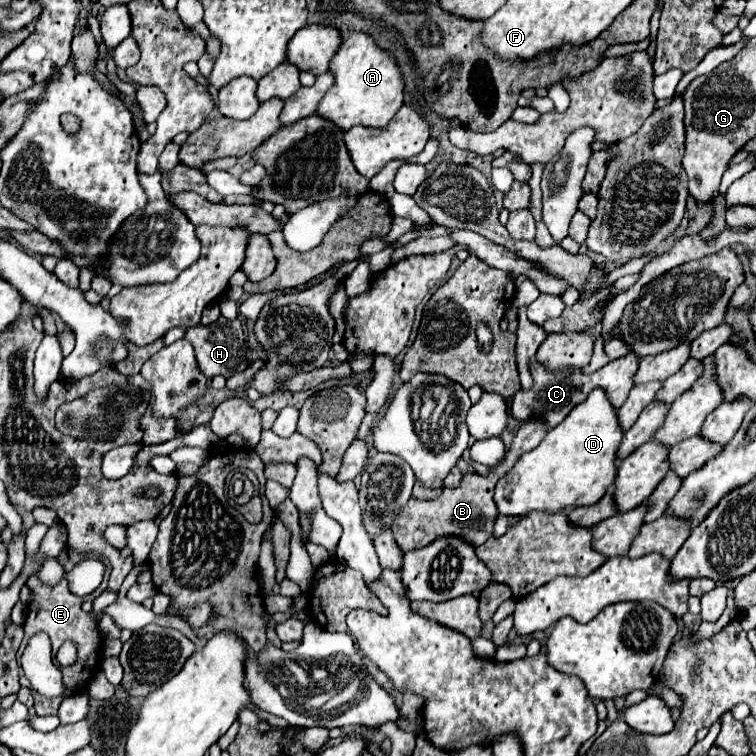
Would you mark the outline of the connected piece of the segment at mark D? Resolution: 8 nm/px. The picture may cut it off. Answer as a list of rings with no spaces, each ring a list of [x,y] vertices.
[[[594,389],[584,403],[576,405],[560,425],[546,433],[536,449],[524,453],[498,481],[494,491],[498,513],[504,517],[524,517],[530,511],[560,513],[568,507],[594,505],[606,495],[616,477],[616,449],[622,435],[608,397],[604,397],[602,389]]]

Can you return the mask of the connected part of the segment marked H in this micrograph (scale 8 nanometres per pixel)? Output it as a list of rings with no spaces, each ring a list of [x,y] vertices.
[[[220,317],[218,321],[214,321],[208,327],[190,327],[186,331],[186,339],[194,345],[196,351],[196,361],[198,361],[198,369],[206,379],[212,379],[216,375],[222,375],[226,379],[230,379],[232,375],[244,371],[248,367],[248,359],[246,359],[246,341],[244,341],[244,331],[242,331],[242,323],[238,319],[228,321],[226,317]]]

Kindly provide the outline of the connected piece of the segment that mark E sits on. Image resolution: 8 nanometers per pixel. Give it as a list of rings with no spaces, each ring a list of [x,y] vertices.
[[[32,575],[26,583],[32,591],[32,601],[28,603],[28,613],[26,613],[26,621],[24,621],[24,641],[17,652],[17,659],[20,657],[30,641],[30,637],[38,631],[44,631],[48,633],[52,645],[52,657],[56,665],[56,653],[58,647],[66,641],[66,639],[72,639],[76,645],[78,645],[78,661],[72,665],[72,667],[62,667],[58,665],[62,673],[62,679],[64,679],[64,687],[66,687],[66,693],[72,693],[78,689],[78,685],[86,685],[94,675],[96,675],[96,647],[98,647],[98,661],[100,661],[100,647],[102,647],[102,639],[100,639],[100,631],[98,631],[98,619],[96,617],[90,617],[88,613],[82,611],[82,603],[84,601],[94,601],[98,595],[102,595],[106,591],[106,585],[108,585],[108,577],[104,577],[102,585],[88,597],[78,597],[78,595],[72,595],[68,591],[68,581],[66,577],[60,579],[58,585],[46,585],[38,579],[38,575]]]

